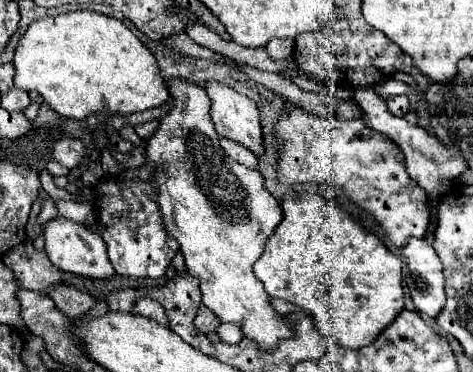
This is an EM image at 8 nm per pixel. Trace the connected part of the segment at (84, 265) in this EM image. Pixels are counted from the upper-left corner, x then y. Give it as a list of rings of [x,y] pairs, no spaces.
[[[55,218],[45,224],[43,236],[45,236],[45,252],[59,270],[77,274],[83,278],[93,278],[93,280],[107,280],[115,274],[107,258],[107,248],[103,238],[99,238],[99,234],[95,234],[87,226],[77,224],[73,220],[65,220],[65,218]]]

